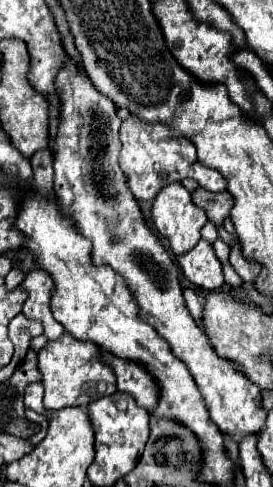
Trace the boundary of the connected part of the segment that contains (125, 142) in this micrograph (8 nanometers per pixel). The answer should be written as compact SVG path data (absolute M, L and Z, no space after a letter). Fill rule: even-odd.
M130 115L126 121L122 121L120 141L120 165L128 177L128 187L138 201L154 201L156 193L160 193L164 185L182 181L186 177L192 177L200 183L200 187L208 191L226 191L224 177L216 169L204 167L198 161L194 145L186 137L172 137L168 129L164 129L164 125L148 125L144 121L138 121L138 117Z

